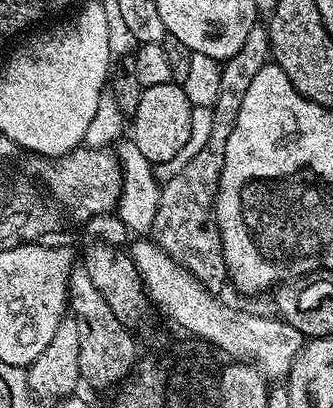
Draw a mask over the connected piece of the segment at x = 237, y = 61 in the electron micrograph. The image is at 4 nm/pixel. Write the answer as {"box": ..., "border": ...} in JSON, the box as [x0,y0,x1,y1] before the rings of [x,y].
{"box":[152,26,270,294],"border":[[[255,26],[251,34],[247,34],[247,42],[243,42],[239,54],[224,61],[218,100],[212,106],[214,121],[208,135],[207,146],[184,168],[164,181],[161,187],[159,209],[152,222],[153,242],[157,243],[173,260],[188,269],[209,292],[214,294],[220,293],[219,290],[227,284],[228,279],[228,268],[221,248],[221,236],[218,234],[213,211],[223,160],[226,157],[227,138],[231,138],[231,130],[235,130],[239,106],[243,106],[243,94],[247,94],[251,86],[251,78],[259,74],[259,70],[267,63],[270,56],[269,33],[264,27]]]}

